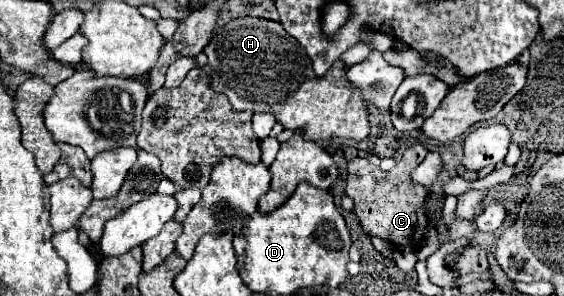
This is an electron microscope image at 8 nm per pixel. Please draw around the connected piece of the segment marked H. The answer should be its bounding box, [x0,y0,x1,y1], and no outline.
[204,16,370,142]

